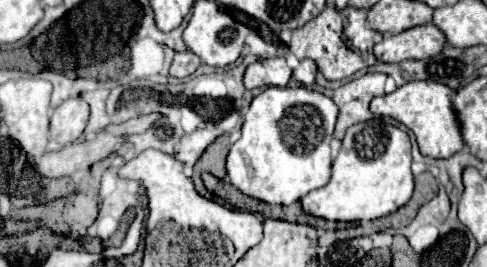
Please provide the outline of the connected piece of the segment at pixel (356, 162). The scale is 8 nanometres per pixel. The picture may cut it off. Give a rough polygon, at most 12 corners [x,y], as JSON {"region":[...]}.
{"region":[[353,124],[307,214],[375,220],[413,194],[411,140]]}

